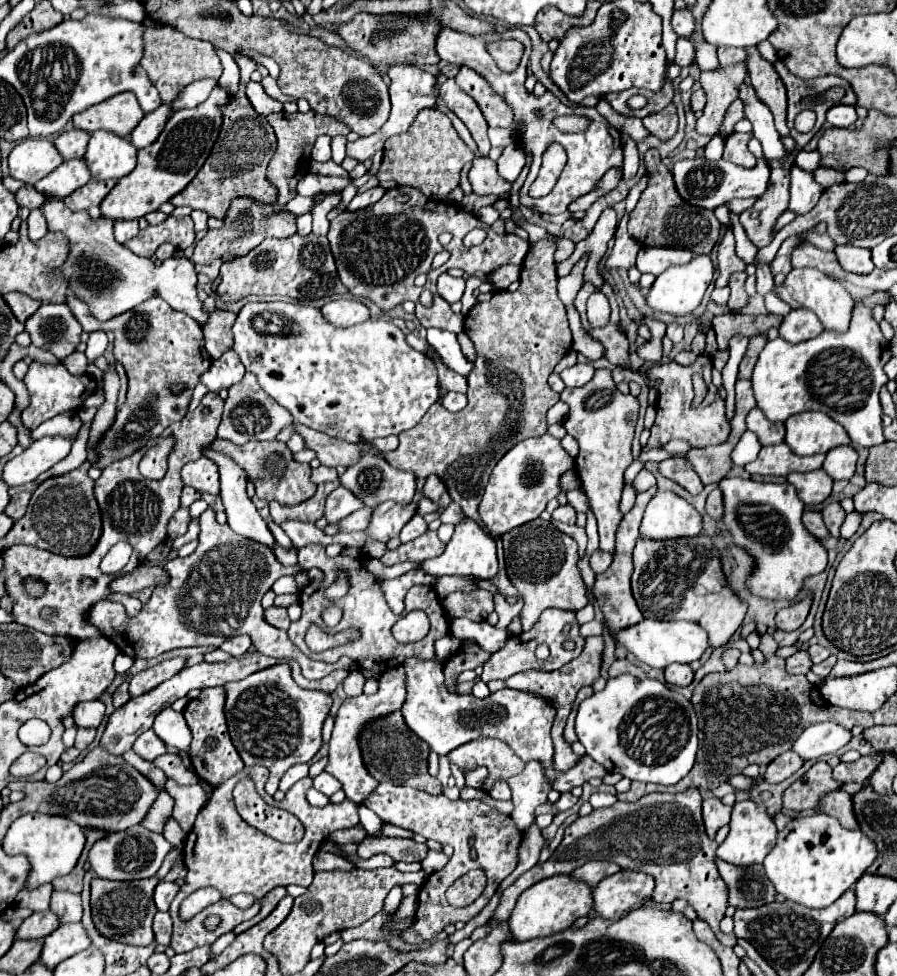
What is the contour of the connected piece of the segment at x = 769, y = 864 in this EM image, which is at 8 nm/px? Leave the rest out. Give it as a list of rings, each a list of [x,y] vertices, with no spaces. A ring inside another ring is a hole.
[[[811,814],[811,816],[791,820],[779,832],[777,844],[767,854],[763,866],[777,894],[781,894],[783,898],[791,902],[803,904],[807,908],[825,908],[825,906],[831,906],[843,892],[847,892],[865,874],[865,870],[875,862],[875,858],[877,858],[877,846],[861,830],[845,830],[835,818],[827,814]]]

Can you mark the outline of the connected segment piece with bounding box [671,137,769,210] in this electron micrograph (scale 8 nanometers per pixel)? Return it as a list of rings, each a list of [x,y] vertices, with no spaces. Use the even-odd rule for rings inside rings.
[[[751,138],[748,148],[757,159],[755,168],[741,168],[725,158],[711,162],[707,158],[693,158],[693,160],[679,160],[671,174],[677,186],[677,192],[681,194],[681,198],[685,198],[685,202],[689,202],[691,206],[697,208],[707,208],[707,210],[715,210],[721,204],[729,204],[735,198],[759,198],[767,184],[769,184],[769,166],[763,158],[762,147],[756,138]]]

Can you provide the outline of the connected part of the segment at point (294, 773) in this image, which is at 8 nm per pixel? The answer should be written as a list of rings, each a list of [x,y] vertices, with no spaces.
[[[295,764],[295,766],[291,766],[291,768],[283,774],[283,778],[281,778],[281,782],[279,782],[279,790],[287,792],[297,780],[305,778],[307,772],[309,772],[309,764]]]

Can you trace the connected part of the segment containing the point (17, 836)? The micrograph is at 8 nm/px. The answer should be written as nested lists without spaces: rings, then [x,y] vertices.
[[[25,814],[17,818],[3,838],[3,850],[7,854],[25,854],[29,858],[33,866],[27,880],[29,890],[47,884],[57,876],[69,874],[75,868],[83,846],[85,846],[85,834],[81,826],[77,826],[69,818],[57,818],[47,814]]]

